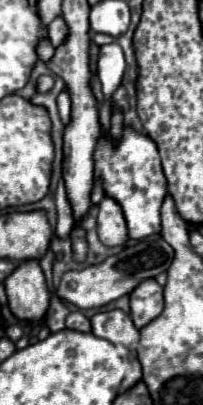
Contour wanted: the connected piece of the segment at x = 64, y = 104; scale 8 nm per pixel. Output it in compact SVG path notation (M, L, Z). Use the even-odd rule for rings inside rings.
M62 92L62 98L58 98L58 110L60 110L60 120L64 126L70 124L70 98Z

